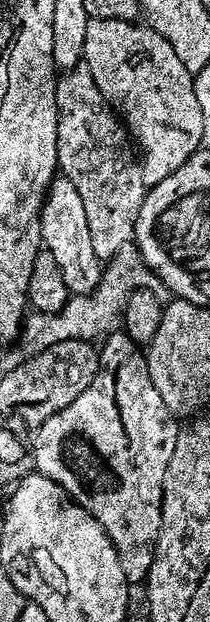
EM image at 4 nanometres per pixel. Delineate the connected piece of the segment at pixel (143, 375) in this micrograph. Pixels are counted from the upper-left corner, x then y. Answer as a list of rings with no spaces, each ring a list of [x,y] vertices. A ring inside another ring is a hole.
[[[124,329],[113,330],[103,343],[104,347],[99,348],[100,372],[94,381],[90,381],[86,390],[78,393],[78,397],[74,397],[66,409],[46,417],[46,421],[35,428],[34,467],[39,474],[63,488],[73,502],[104,526],[129,584],[143,584],[156,556],[158,529],[162,525],[166,465],[170,465],[181,424],[166,401],[162,401],[162,393],[154,389],[142,347]]]

